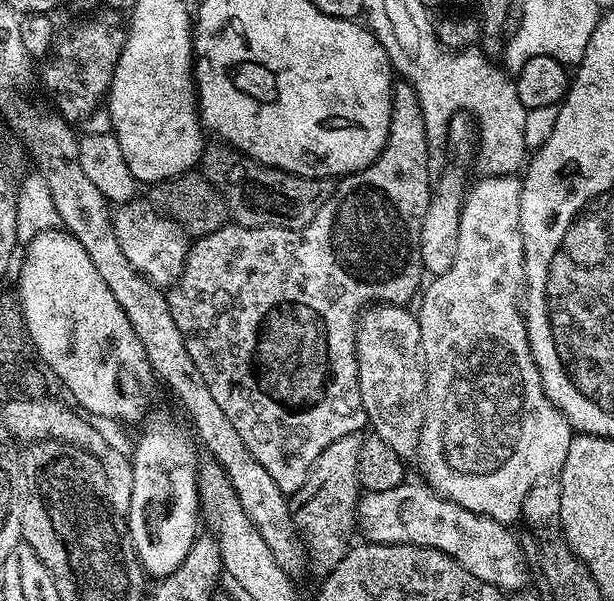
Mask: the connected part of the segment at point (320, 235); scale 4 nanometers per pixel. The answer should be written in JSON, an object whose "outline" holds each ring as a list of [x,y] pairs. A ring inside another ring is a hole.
{"outline":[[[405,80],[395,81],[394,91],[390,97],[390,131],[380,156],[376,156],[376,160],[364,169],[345,175],[335,185],[328,200],[309,224],[301,230],[289,230],[279,226],[227,224],[211,234],[195,237],[189,243],[186,263],[182,265],[178,279],[169,287],[172,320],[176,320],[176,328],[180,328],[184,336],[184,344],[188,348],[188,356],[192,356],[192,364],[200,368],[200,376],[204,376],[204,384],[208,384],[212,400],[220,404],[220,412],[228,416],[252,456],[264,466],[265,471],[287,496],[292,496],[300,489],[316,456],[320,456],[320,452],[324,452],[324,448],[328,448],[332,440],[340,440],[340,436],[359,433],[363,429],[361,426],[367,425],[364,406],[360,400],[360,387],[357,383],[355,323],[362,311],[373,303],[406,306],[409,298],[414,293],[414,297],[419,293],[418,281],[424,278],[420,260],[420,224],[424,224],[424,212],[428,212],[428,204],[432,197],[430,169],[432,169],[430,149],[424,132],[424,112],[420,112],[420,100],[409,83]]]}

